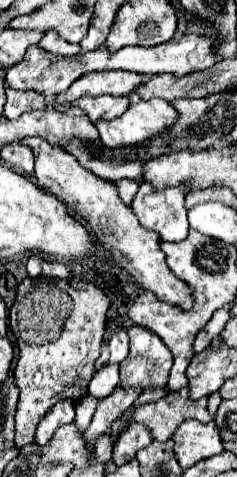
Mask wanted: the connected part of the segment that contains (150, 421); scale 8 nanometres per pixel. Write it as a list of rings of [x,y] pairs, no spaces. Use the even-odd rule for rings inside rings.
[[[189,390],[169,392],[165,398],[153,404],[141,404],[133,410],[129,422],[139,422],[149,428],[153,440],[167,442],[177,426],[187,418],[199,422],[211,422],[213,414],[207,410],[207,398],[189,400]]]

